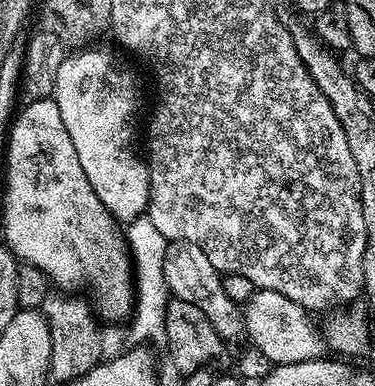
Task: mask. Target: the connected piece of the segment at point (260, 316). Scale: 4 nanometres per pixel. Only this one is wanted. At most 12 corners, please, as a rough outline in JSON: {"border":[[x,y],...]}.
{"border":[[256,289],[246,340],[272,366],[328,352],[308,310]]}

